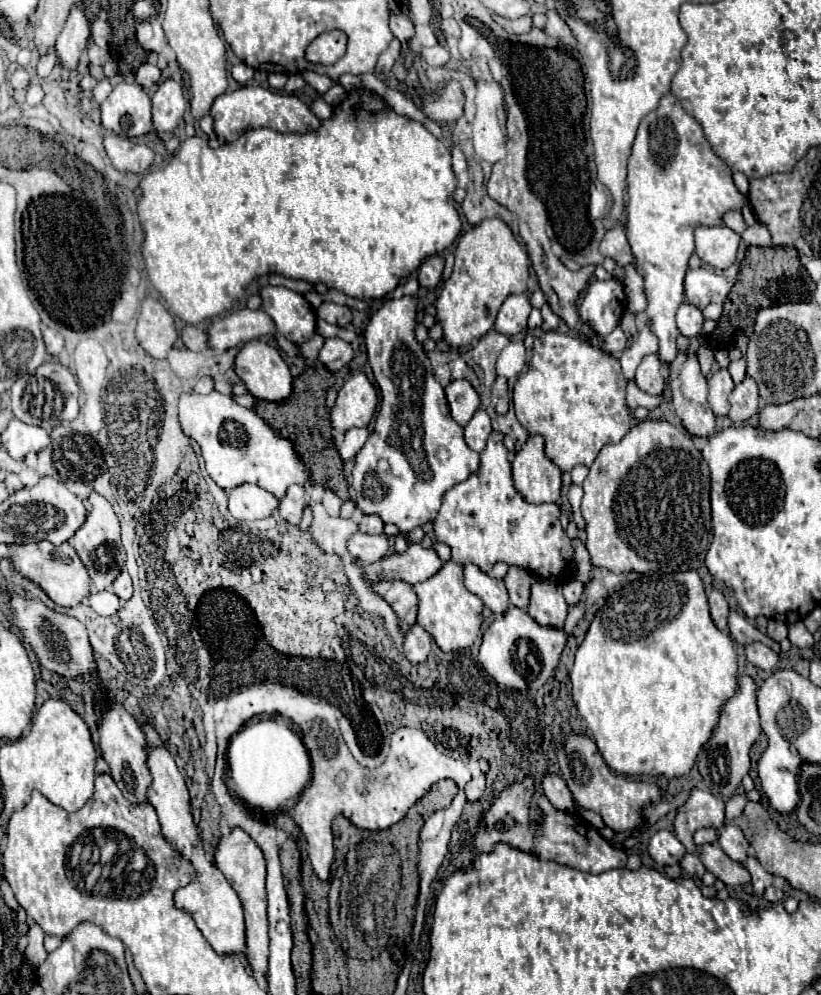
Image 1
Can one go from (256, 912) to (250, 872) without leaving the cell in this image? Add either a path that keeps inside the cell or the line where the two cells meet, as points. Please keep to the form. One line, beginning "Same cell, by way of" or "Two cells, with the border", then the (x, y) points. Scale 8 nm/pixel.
Same cell, by way of (252, 893)

